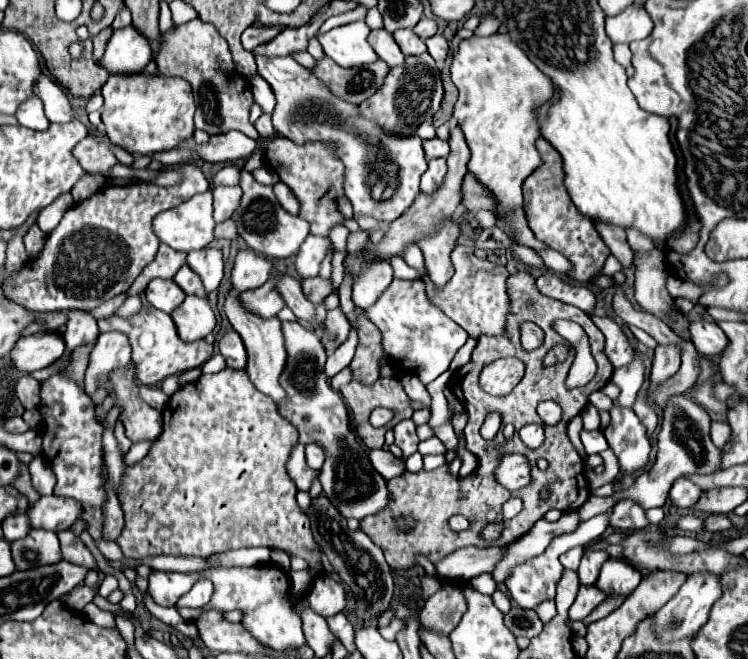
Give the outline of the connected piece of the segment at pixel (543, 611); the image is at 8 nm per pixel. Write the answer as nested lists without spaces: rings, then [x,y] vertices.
[[[543,601],[543,603],[539,603],[539,605],[535,607],[535,613],[539,615],[539,619],[541,619],[543,623],[547,623],[549,619],[555,617],[555,601]]]

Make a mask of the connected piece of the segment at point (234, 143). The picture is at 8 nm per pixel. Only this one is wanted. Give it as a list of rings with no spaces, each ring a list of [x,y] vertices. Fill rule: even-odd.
[[[227,131],[219,135],[211,135],[207,143],[199,145],[193,139],[185,139],[181,143],[181,149],[195,151],[203,161],[237,161],[249,157],[257,149],[257,141],[249,139],[241,131]]]

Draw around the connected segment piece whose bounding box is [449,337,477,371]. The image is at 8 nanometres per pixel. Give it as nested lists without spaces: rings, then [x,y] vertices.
[[[473,337],[467,339],[467,343],[455,353],[455,357],[453,357],[453,361],[451,361],[451,367],[449,367],[451,371],[463,367],[463,365],[471,359],[471,353],[473,353],[473,349],[475,349],[475,343],[477,343],[477,341],[473,341]]]

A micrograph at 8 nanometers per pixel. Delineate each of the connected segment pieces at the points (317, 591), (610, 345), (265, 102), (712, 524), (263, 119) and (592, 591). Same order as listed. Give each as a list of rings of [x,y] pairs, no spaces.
[[[317,575],[313,585],[305,597],[307,607],[313,609],[321,617],[331,617],[343,611],[345,607],[345,589],[339,581],[329,575]]]
[[[595,315],[593,322],[599,327],[603,335],[605,335],[605,353],[607,353],[609,361],[613,363],[613,367],[617,369],[617,367],[627,365],[627,363],[633,359],[635,351],[633,351],[631,345],[627,343],[621,327],[615,325],[609,317]]]
[[[251,75],[249,79],[251,83],[251,91],[253,91],[253,97],[255,97],[255,103],[263,109],[263,113],[273,113],[275,109],[275,95],[271,93],[269,89],[269,83],[265,83],[265,79],[261,79],[261,75]]]
[[[705,515],[703,517],[703,531],[707,533],[723,533],[732,527],[727,515]]]
[[[261,115],[255,123],[255,129],[259,131],[259,135],[265,139],[265,137],[275,137],[275,127],[271,125],[271,117],[269,115]]]
[[[581,587],[579,595],[575,599],[575,603],[569,609],[569,619],[575,621],[583,621],[605,597],[601,597],[601,591],[597,591],[597,587]]]

